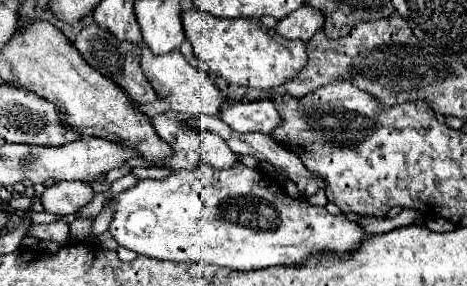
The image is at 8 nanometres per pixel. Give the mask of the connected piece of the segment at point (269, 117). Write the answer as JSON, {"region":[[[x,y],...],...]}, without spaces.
{"region":[[[268,99],[250,101],[250,103],[234,103],[220,111],[220,119],[238,133],[250,133],[250,131],[270,133],[282,121],[272,101]]]}

